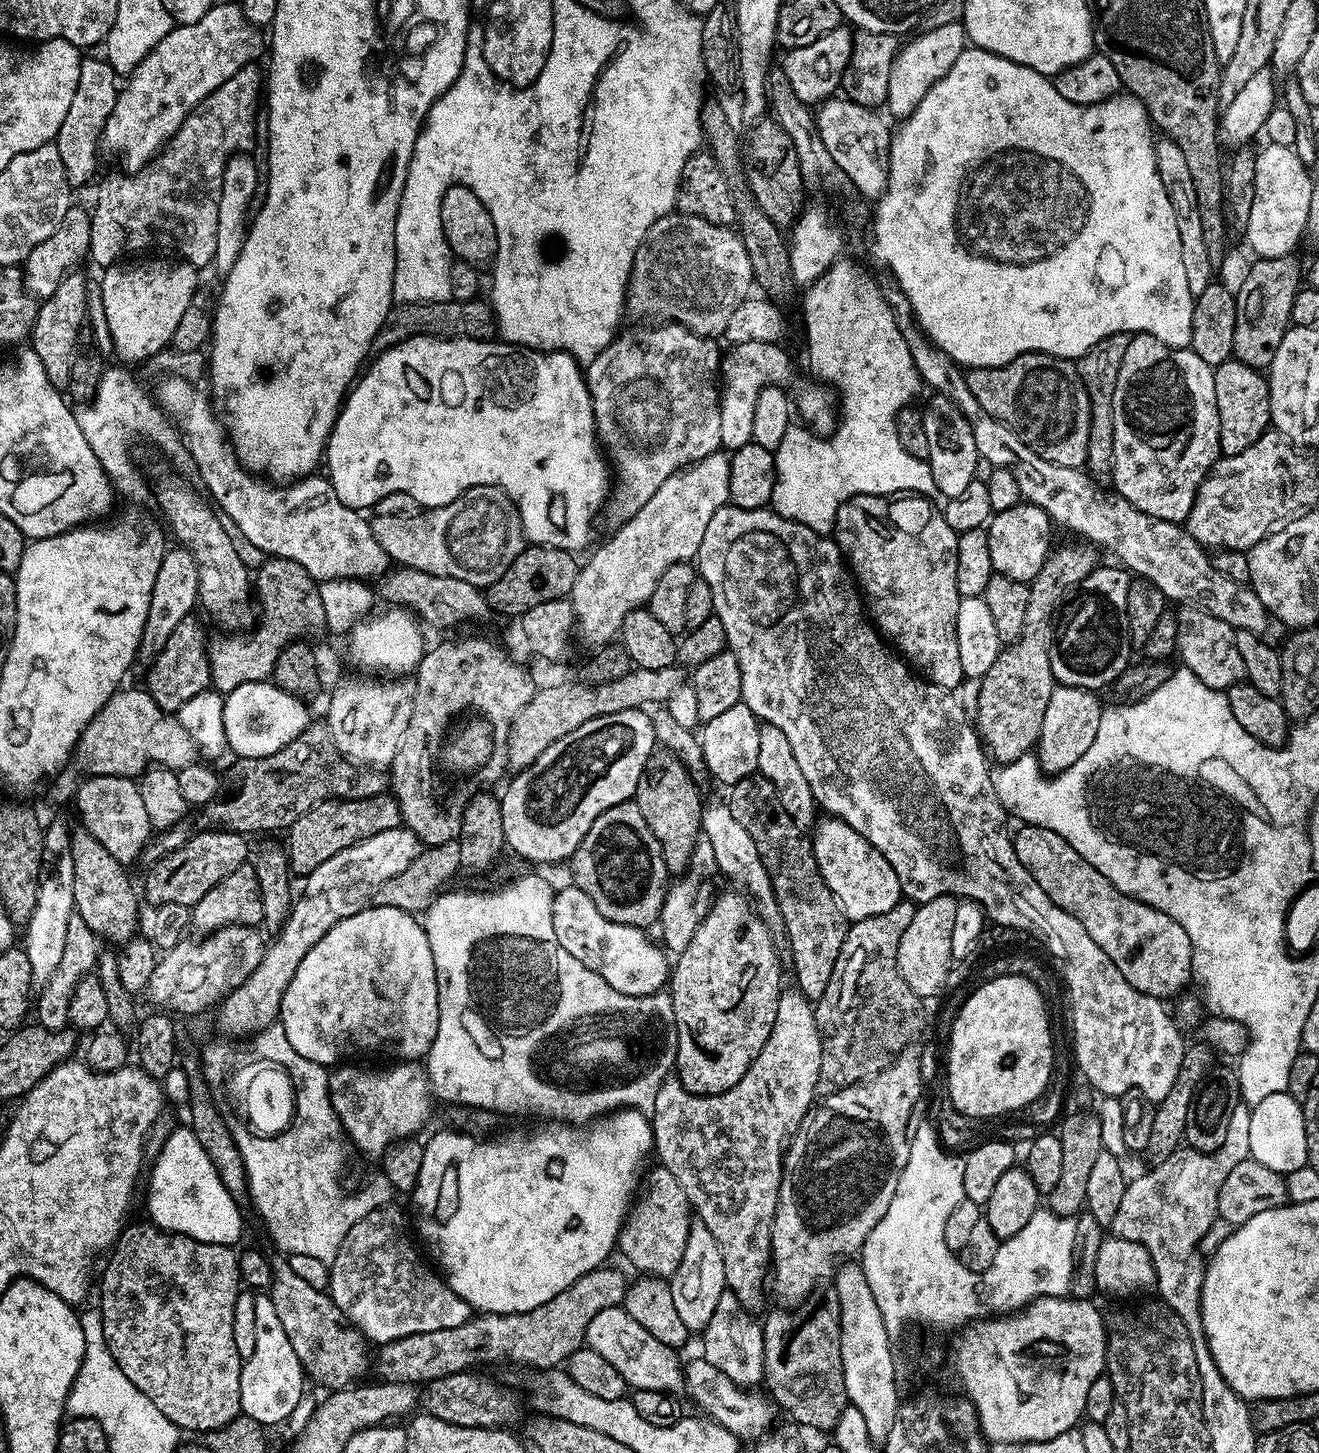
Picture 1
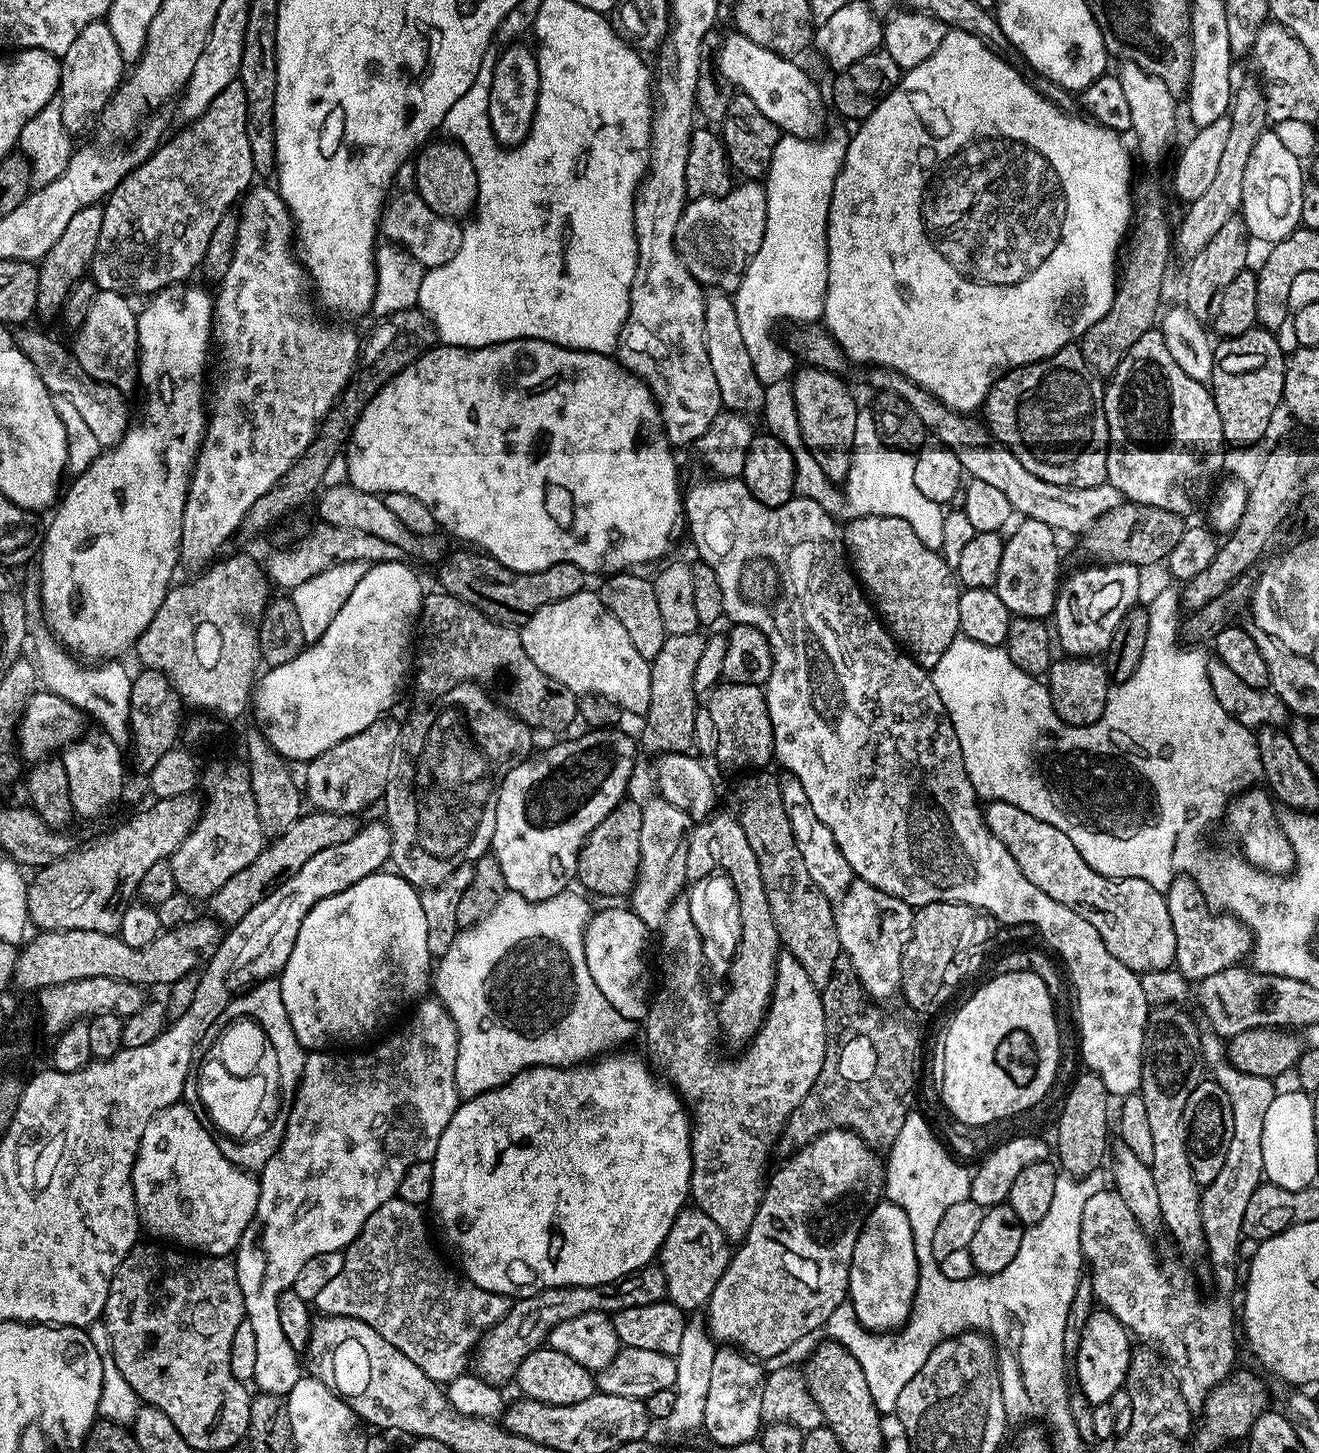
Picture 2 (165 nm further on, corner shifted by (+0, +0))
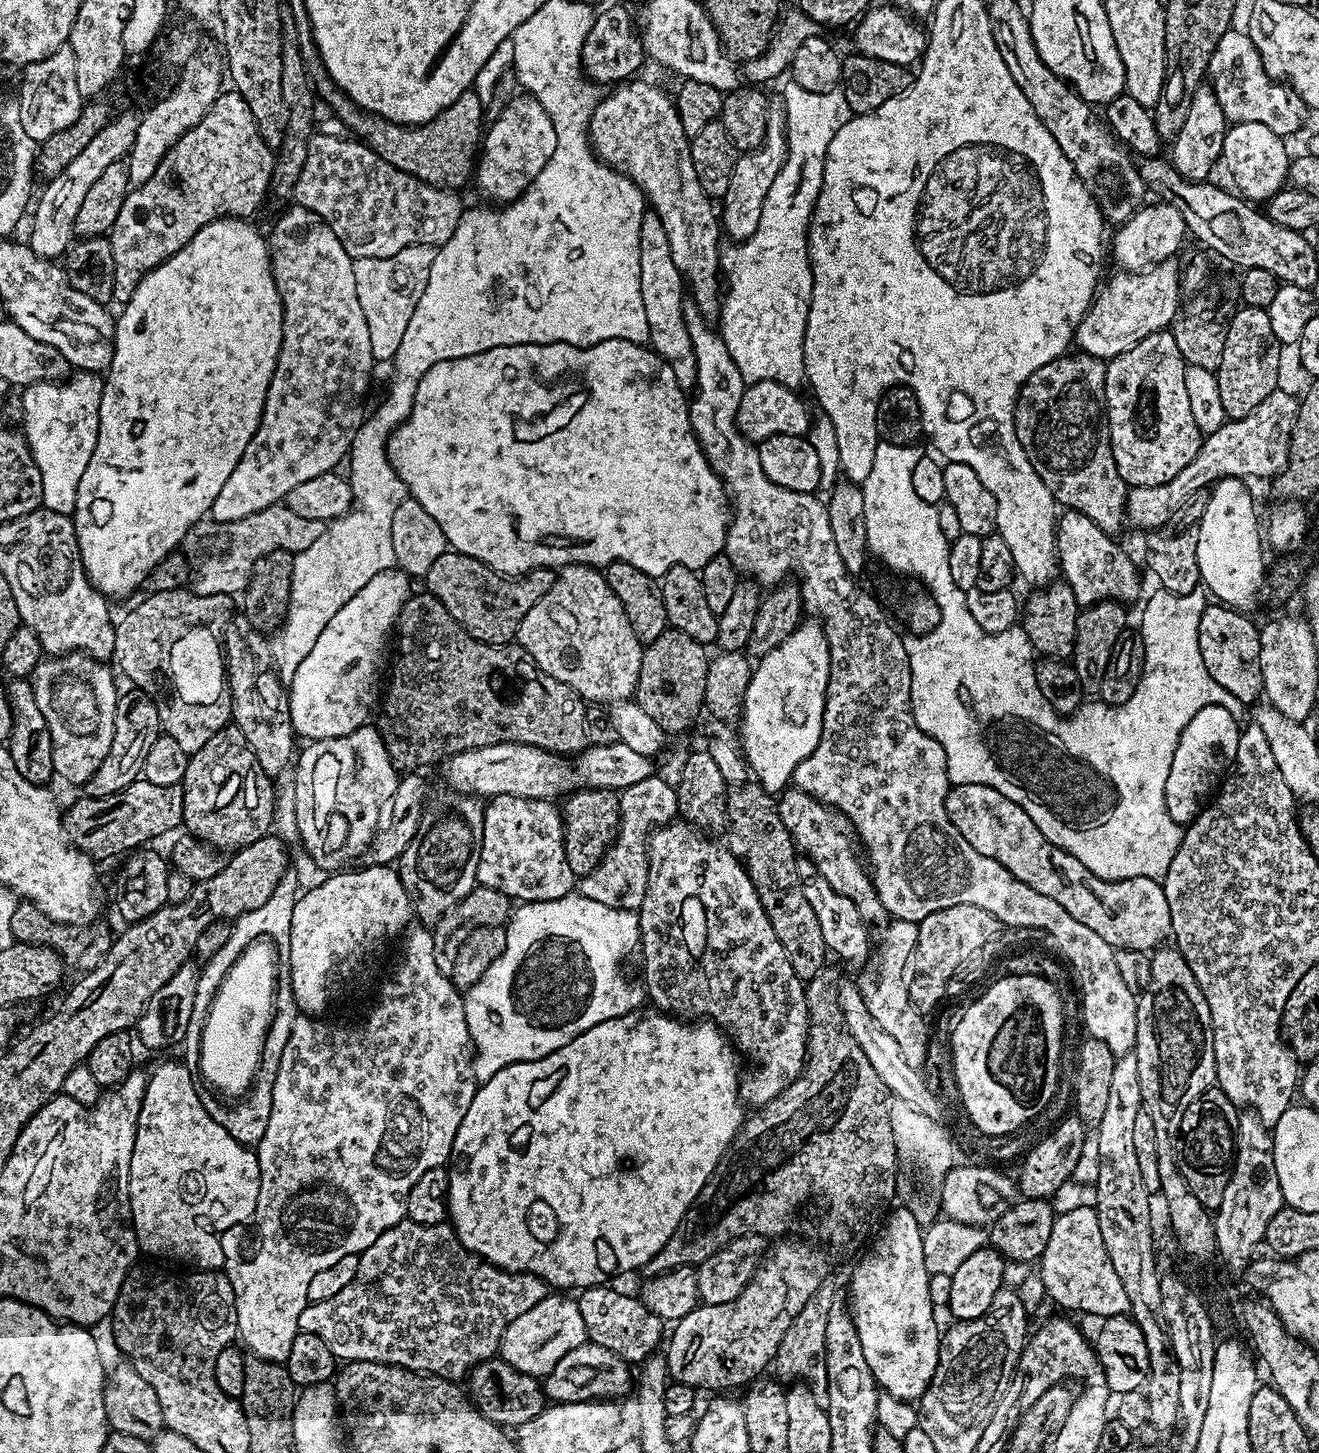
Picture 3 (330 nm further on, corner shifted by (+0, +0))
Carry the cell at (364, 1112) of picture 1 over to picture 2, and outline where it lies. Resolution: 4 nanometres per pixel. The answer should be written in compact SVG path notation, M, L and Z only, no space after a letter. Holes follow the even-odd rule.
M425 998L415 1005L414 1011L411 1013L412 1021L401 1030L397 1036L389 1038L385 1044L377 1046L373 1052L360 1052L364 1050L356 1050L353 1056L343 1056L343 1051L340 1050L312 1050L304 1057L304 1075L300 1077L300 1083L296 1085L296 1096L292 1100L292 1109L288 1111L288 1121L286 1122L286 1130L282 1134L281 1142L277 1148L274 1148L270 1162L266 1162L266 1166L259 1169L258 1179L260 1181L260 1197L258 1198L258 1206L256 1207L256 1218L254 1221L254 1231L249 1230L244 1233L243 1238L240 1239L240 1246L234 1253L234 1263L236 1266L236 1273L238 1274L238 1286L242 1290L242 1298L244 1299L244 1314L246 1319L250 1322L250 1326L254 1326L254 1338L258 1349L258 1355L256 1355L256 1361L254 1365L254 1378L251 1383L258 1386L260 1392L266 1394L274 1394L275 1396L287 1397L288 1392L292 1391L294 1384L298 1382L302 1376L302 1360L301 1357L294 1350L294 1346L290 1346L290 1342L286 1342L286 1337L282 1334L282 1325L278 1322L278 1298L284 1292L291 1289L294 1278L298 1278L298 1273L302 1271L302 1266L306 1266L306 1262L310 1262L310 1258L314 1258L314 1254L326 1254L327 1252L343 1252L348 1245L354 1242L356 1235L362 1230L362 1226L366 1226L366 1218L370 1218L370 1214L374 1214L374 1210L378 1210L378 1206L382 1206L387 1200L393 1199L396 1196L398 1186L402 1182L402 1174L406 1174L406 1170L410 1170L412 1164L417 1164L420 1160L431 1160L436 1155L438 1150L438 1142L442 1138L442 1130L446 1130L446 1126L450 1126L450 1118L454 1118L456 1109L460 1107L462 1103L462 1097L460 1092L456 1089L456 1059L458 1058L458 1034L456 1033L456 1027L454 1026L454 1018L450 1018L450 1014L444 1009L444 1005L435 998Z

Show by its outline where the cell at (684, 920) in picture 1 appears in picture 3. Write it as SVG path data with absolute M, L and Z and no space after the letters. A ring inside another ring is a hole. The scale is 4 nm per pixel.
M653 774L650 778L642 778L634 786L619 793L620 829L616 838L608 847L608 853L585 876L579 877L579 895L594 898L594 902L602 902L602 906L614 906L622 910L636 912L642 906L642 898L646 898L646 882L648 881L648 837L663 824L673 823L680 811L680 803L676 797L675 787Z

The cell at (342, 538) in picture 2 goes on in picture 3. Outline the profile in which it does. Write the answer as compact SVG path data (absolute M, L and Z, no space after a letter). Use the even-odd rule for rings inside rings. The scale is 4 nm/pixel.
M281 502L279 504L271 504L266 510L258 510L254 514L250 514L246 518L238 518L234 522L222 522L219 524L217 520L211 518L205 518L198 523L196 523L191 530L184 536L184 542L182 545L182 552L190 565L190 588L193 593L197 596L213 596L214 594L222 594L223 596L232 598L235 597L235 592L237 594L243 593L247 589L250 578L252 577L252 564L258 558L262 558L262 554L270 554L274 550L282 550L283 552L291 552L293 554L306 550L306 546L311 546L314 541L320 537L321 534L325 532L326 528L321 521L315 520L314 518L302 518L298 514L294 514L294 510L288 508L287 503Z

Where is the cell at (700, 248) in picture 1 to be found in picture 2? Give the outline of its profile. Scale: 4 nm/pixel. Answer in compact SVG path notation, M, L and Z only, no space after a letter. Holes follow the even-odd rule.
M744 180L737 183L725 196L698 196L689 199L676 231L676 249L684 259L686 270L708 290L735 294L743 280L748 263L762 246L767 220L767 190L763 183Z

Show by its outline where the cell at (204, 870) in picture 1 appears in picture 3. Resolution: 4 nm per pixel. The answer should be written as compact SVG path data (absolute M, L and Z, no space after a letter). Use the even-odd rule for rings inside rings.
M228 726L221 732L213 731L206 746L189 755L182 787L183 827L210 847L219 850L245 848L269 835L272 812L276 808L274 780L258 766L258 758L254 758L242 730Z

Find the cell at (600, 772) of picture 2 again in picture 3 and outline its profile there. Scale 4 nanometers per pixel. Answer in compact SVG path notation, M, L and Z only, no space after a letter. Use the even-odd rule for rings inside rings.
M493 796L483 809L477 885L498 890L516 902L557 900L573 891L574 877L564 849L564 818L553 801Z

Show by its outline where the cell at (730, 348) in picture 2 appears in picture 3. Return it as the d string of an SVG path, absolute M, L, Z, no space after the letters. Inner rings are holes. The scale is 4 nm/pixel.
M641 78L633 79L619 85L609 96L605 95L596 105L592 120L588 124L588 138L593 152L603 160L609 168L614 168L624 176L631 178L643 192L645 201L651 211L662 222L666 229L666 238L670 238L670 254L674 254L674 266L684 275L684 283L690 293L691 303L696 305L704 319L712 322L722 312L722 220L713 197L702 190L702 182L698 182L698 173L694 170L694 158L690 138L682 130L680 116L676 113L673 97L668 96L660 88L647 84Z

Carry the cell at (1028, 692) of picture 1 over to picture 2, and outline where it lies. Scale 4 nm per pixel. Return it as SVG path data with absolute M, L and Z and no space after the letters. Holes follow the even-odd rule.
M1122 502L1114 510L1098 518L1095 526L1082 537L1082 548L1092 562L1099 564L1128 564L1144 570L1158 562L1163 563L1182 538L1185 519L1172 511L1146 507L1144 504Z

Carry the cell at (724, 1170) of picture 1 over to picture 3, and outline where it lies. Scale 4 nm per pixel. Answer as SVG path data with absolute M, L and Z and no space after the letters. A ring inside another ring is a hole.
M673 822L670 824L663 824L662 827L656 829L651 836L648 837L648 881L646 882L646 898L642 898L642 906L638 909L640 917L640 947L638 949L639 955L644 955L644 980L642 979L642 987L646 993L647 999L651 1001L655 1007L660 1011L669 1013L677 1018L707 1018L721 1030L726 1030L733 1045L741 1053L744 1052L750 1059L756 1060L756 1065L752 1068L752 1073L745 1075L740 1081L740 1099L752 1106L763 1106L769 1104L774 1098L778 1098L778 1094L782 1094L782 1090L786 1090L786 1086L790 1086L792 1082L797 1080L800 1072L806 1066L808 1058L808 1011L806 1010L806 994L804 993L805 981L798 978L794 974L794 969L790 966L790 959L787 957L786 950L783 949L782 942L778 940L778 934L774 934L774 926L770 926L770 918L766 918L766 910L762 910L762 902L758 898L758 894L754 890L754 882L750 882L750 878L746 874L743 864L737 860L736 855L728 851L723 843L715 844L712 840L707 840L705 833L701 829L687 823L687 822Z

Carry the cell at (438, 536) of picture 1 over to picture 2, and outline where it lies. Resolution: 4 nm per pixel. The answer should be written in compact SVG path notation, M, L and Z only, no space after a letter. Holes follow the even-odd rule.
M347 482L336 484L333 488L325 487L319 493L320 517L325 524L334 526L346 526L350 530L362 530L365 534L374 534L374 538L382 538L382 542L390 542L398 546L405 554L411 556L421 556L424 560L439 561L442 556L440 544L436 538L421 538L406 530L390 510L386 510L386 502L375 492L363 492L352 487Z

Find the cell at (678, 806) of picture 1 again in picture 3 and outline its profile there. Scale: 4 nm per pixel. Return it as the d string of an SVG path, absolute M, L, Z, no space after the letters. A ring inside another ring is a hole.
M671 626L645 647L634 699L650 718L654 718L654 722L658 722L665 734L686 731L705 707L709 659L710 652L705 645L694 642L690 634L682 634Z

